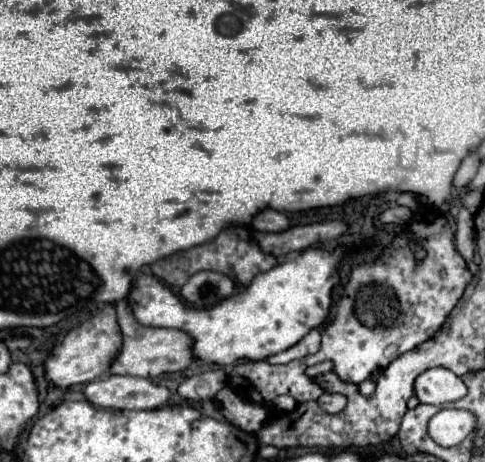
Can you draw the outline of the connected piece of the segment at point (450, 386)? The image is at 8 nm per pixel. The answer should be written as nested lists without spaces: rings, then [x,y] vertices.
[[[427,369],[415,381],[415,395],[421,403],[443,405],[467,395],[467,385],[449,369]]]

